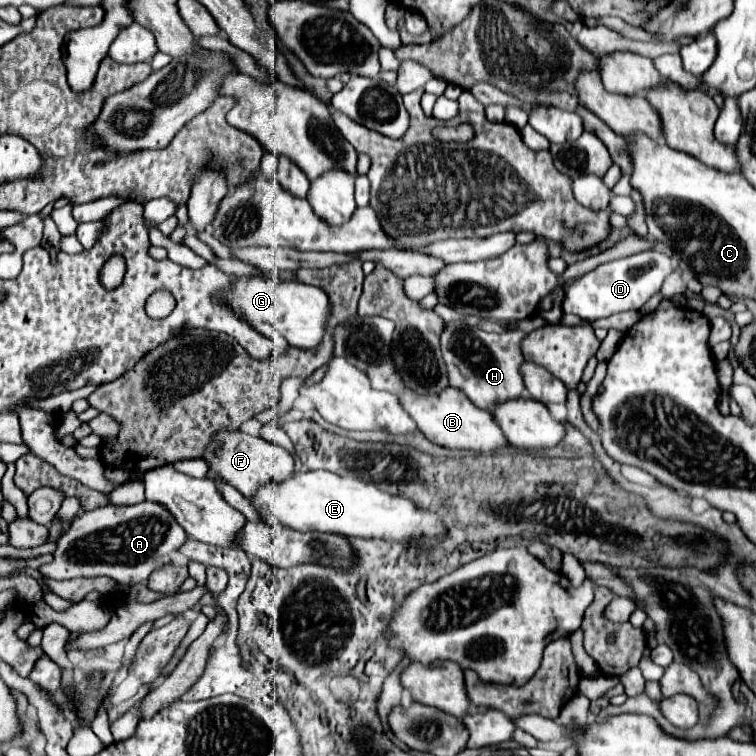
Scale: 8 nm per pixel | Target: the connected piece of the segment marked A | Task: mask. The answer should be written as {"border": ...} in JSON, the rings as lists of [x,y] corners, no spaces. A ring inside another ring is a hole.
{"border":[[[137,503],[129,507],[117,507],[107,505],[99,507],[87,513],[79,513],[69,527],[63,531],[63,535],[55,541],[57,549],[53,551],[53,561],[39,567],[39,571],[51,579],[75,579],[75,577],[111,577],[121,585],[137,585],[149,579],[149,575],[169,563],[169,553],[177,551],[181,543],[187,539],[187,533],[181,529],[181,525],[173,519],[173,515],[163,509],[157,503]]]}

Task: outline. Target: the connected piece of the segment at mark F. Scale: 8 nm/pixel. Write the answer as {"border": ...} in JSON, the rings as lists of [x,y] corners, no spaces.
{"border":[[[219,431],[213,435],[213,443],[217,445],[215,449],[211,447],[211,443],[207,445],[203,459],[209,463],[209,469],[213,475],[217,475],[223,483],[229,483],[233,487],[237,487],[245,497],[251,497],[261,483],[267,481],[285,481],[289,479],[295,469],[293,469],[293,457],[279,445],[273,445],[261,437],[251,437],[243,431]]]}

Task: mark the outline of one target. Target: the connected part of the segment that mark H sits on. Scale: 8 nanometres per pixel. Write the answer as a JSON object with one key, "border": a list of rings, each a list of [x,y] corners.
{"border":[[[463,319],[445,323],[445,329],[441,333],[441,353],[449,369],[449,385],[465,391],[465,395],[481,409],[491,409],[495,403],[521,397],[525,385],[519,369],[523,361],[521,341],[525,335],[525,331],[509,331],[501,335],[487,333]]]}

